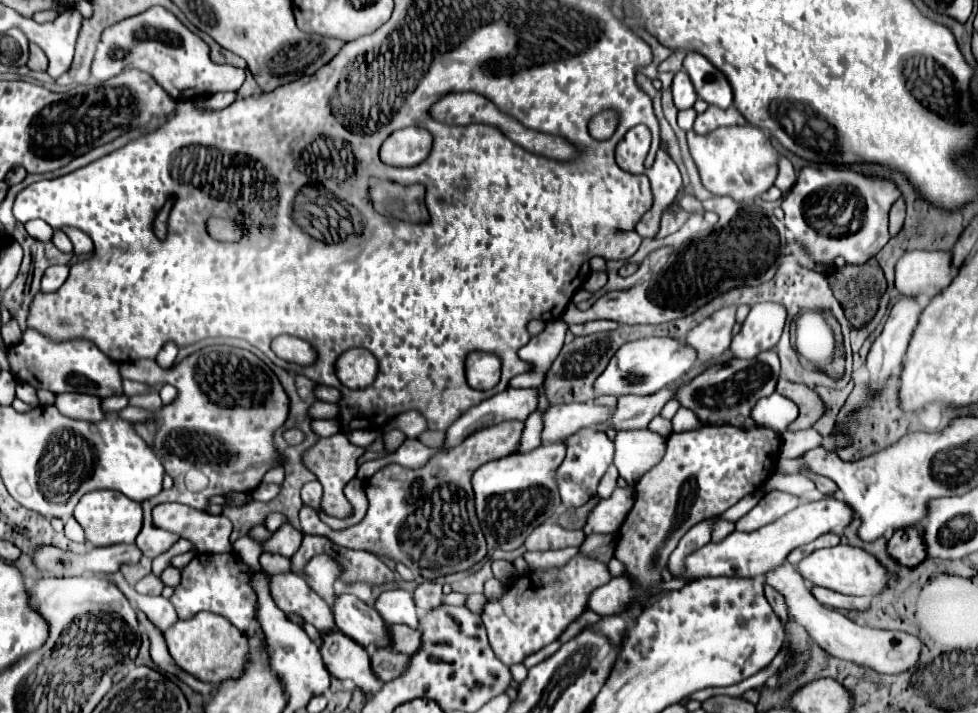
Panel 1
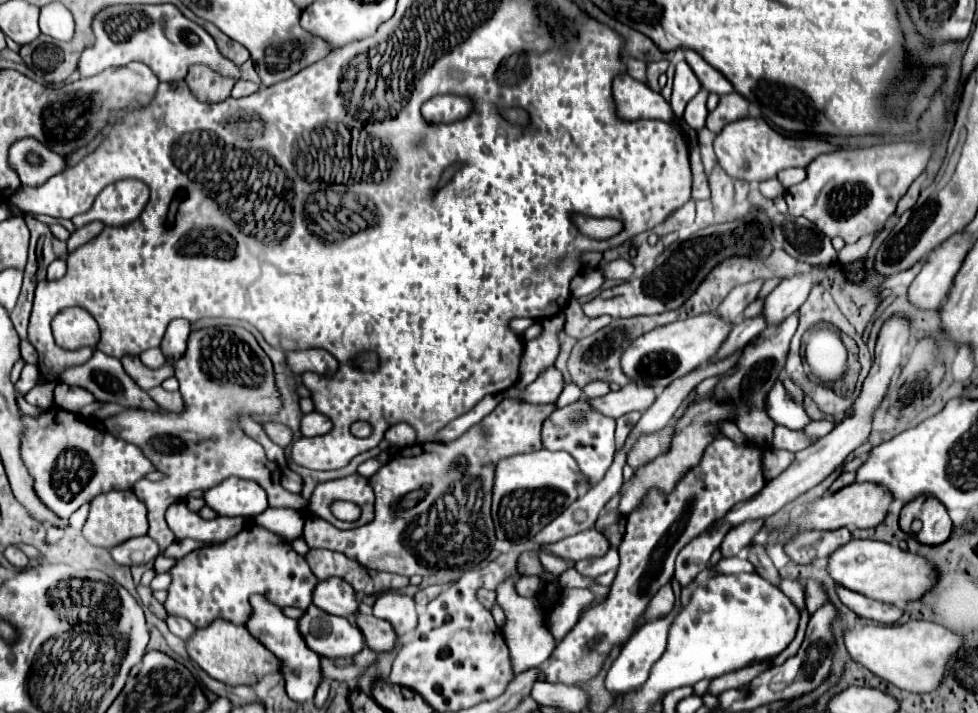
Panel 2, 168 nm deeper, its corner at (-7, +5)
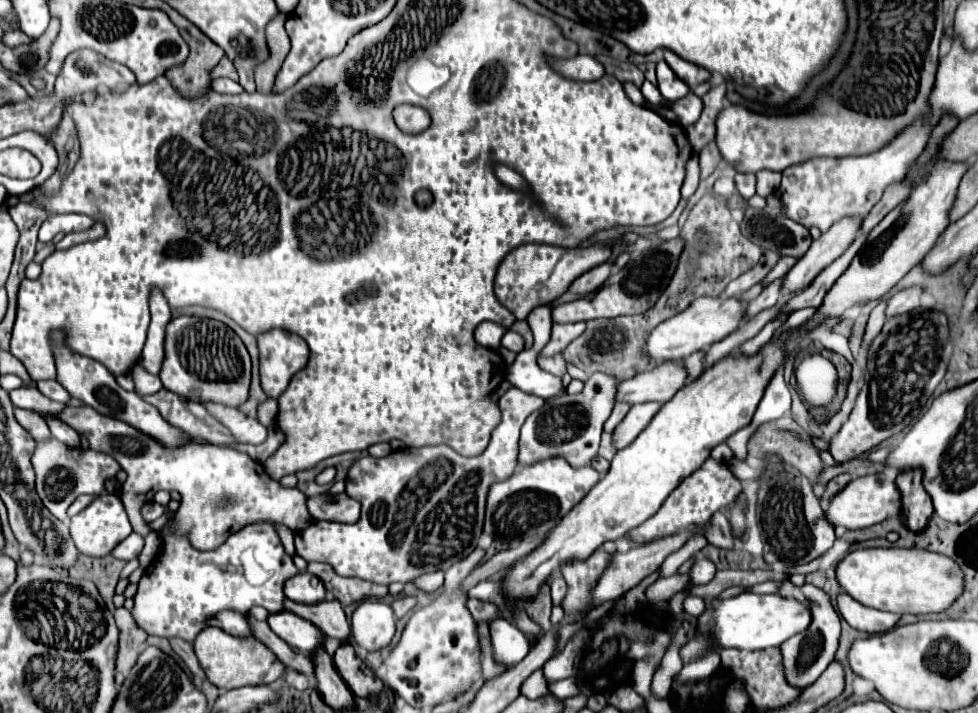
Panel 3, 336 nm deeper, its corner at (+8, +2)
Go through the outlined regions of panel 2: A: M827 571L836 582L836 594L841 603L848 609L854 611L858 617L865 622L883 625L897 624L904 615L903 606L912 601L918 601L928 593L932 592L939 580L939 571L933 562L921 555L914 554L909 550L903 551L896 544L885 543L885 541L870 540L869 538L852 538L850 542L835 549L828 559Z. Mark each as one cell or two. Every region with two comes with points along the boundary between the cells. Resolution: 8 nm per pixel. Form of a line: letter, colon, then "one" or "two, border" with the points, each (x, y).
A: two, border (837, 586), (841, 584), (875, 600), (883, 600), (901, 607)

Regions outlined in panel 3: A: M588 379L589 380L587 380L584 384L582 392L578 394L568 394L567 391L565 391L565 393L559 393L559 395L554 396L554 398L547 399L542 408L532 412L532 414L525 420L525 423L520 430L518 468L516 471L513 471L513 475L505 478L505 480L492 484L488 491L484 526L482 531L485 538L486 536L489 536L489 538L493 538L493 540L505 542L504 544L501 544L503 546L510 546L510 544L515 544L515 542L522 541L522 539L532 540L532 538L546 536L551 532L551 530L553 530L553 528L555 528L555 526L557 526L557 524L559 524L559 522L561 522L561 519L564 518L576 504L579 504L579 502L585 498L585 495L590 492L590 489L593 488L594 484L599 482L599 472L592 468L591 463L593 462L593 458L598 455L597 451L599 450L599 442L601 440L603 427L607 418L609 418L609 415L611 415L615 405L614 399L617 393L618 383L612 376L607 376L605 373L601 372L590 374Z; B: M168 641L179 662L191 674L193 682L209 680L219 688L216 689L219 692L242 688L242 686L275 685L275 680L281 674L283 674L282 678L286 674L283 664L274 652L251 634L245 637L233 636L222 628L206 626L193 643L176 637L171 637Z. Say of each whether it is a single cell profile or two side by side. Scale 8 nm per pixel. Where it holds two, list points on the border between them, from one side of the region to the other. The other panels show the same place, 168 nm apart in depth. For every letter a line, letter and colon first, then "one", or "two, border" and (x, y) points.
A: two, border (590, 465), (576, 468), (572, 467), (562, 457), (552, 456), (519, 466)
B: two, border (192, 643), (194, 655), (205, 679)

